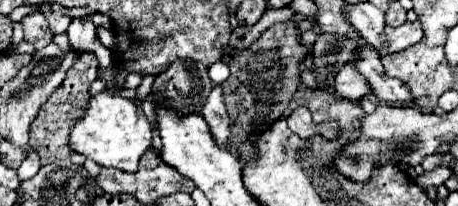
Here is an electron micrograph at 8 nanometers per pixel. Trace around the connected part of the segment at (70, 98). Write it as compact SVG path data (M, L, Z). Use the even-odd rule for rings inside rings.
M84 53L76 59L76 63L70 67L68 71L68 79L58 87L58 91L44 103L44 107L40 107L40 113L36 117L36 121L30 127L30 141L26 147L32 147L38 151L42 165L46 163L54 163L54 161L64 161L74 157L74 151L68 147L68 131L74 125L74 121L84 113L86 103L90 99L90 85L94 83L96 75L98 75L98 61L94 55Z

